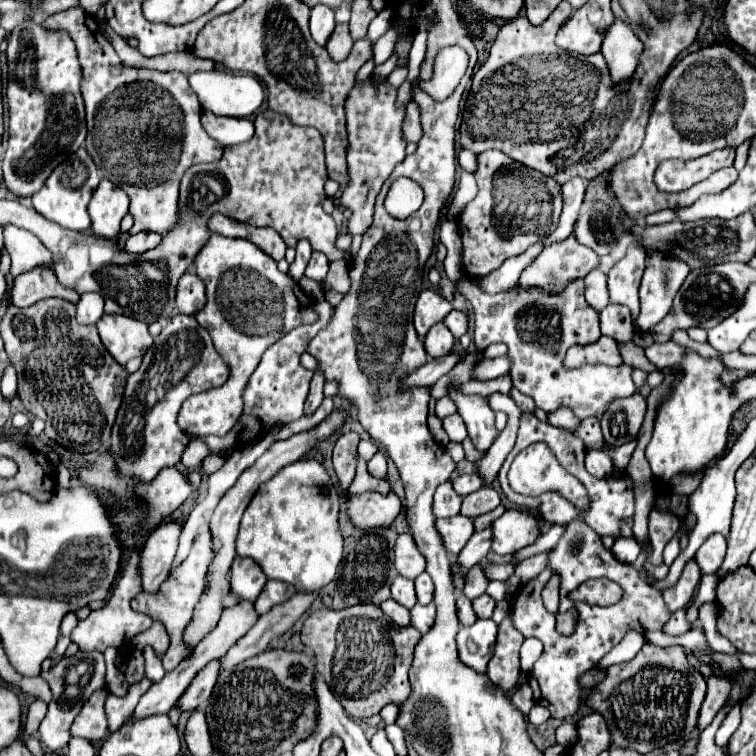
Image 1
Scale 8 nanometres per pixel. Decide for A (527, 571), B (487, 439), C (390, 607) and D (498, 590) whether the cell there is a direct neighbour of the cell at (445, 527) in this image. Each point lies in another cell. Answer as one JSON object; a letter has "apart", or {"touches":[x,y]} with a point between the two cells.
{"A":"apart","B":"apart","C":"apart","D":"apart"}

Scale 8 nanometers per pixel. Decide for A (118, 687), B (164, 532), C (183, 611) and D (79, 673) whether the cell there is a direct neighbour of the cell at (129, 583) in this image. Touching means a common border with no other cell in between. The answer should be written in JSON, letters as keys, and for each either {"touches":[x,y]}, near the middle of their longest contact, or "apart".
{"A":{"touches":[113,647]},"B":{"touches":[138,568]},"C":{"touches":[138,610]},"D":{"touches":[92,651]}}

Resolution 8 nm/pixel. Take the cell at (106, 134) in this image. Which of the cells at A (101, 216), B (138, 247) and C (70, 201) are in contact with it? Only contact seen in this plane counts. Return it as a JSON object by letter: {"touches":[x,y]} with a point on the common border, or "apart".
{"A":{"touches":[119,188]},"B":{"touches":[151,231]},"C":{"touches":[93,161]}}

